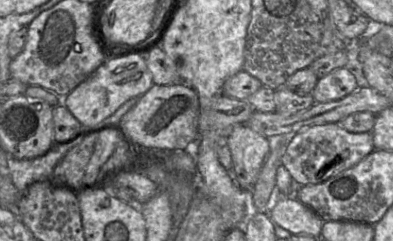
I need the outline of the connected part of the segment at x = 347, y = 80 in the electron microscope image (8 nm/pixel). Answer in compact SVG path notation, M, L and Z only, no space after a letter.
M342 67L319 78L312 95L315 103L325 103L340 100L357 88L355 76L346 67Z

